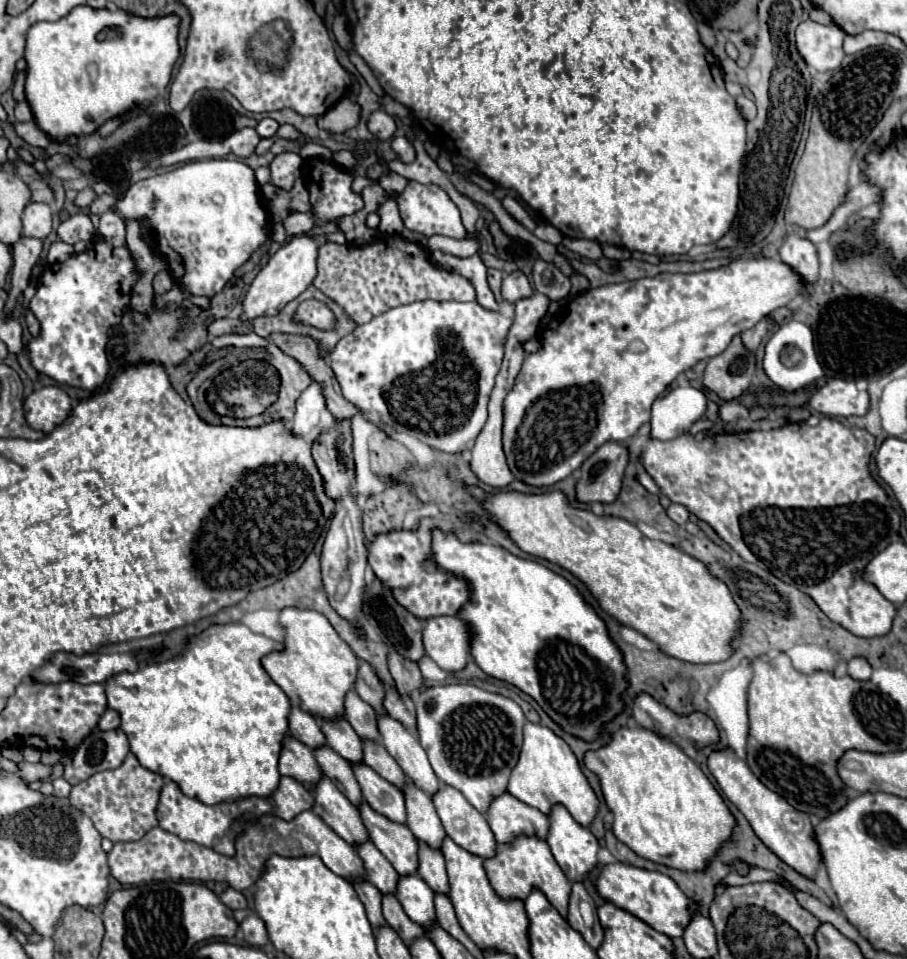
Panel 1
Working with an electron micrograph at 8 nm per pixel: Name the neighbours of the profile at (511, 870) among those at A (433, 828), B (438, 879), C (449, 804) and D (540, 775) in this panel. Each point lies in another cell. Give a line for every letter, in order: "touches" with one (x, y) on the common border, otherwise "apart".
A: apart
B: apart
C: touches (494, 852)
D: apart

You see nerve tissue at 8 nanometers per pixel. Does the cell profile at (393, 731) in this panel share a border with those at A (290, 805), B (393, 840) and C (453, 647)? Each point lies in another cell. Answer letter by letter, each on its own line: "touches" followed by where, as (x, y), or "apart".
A: apart
B: apart
C: apart

